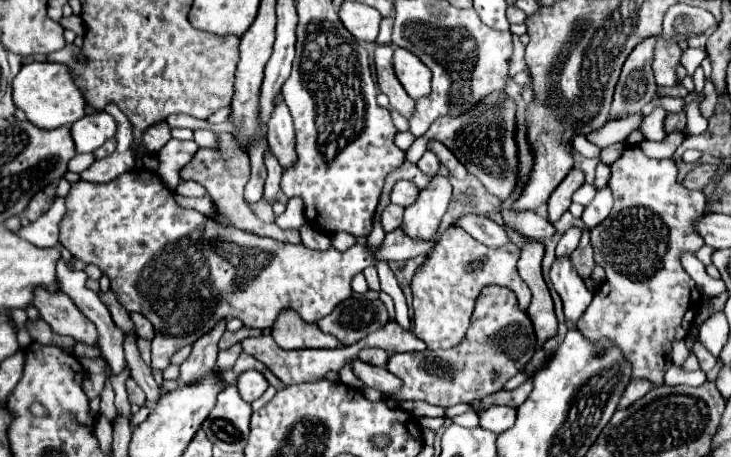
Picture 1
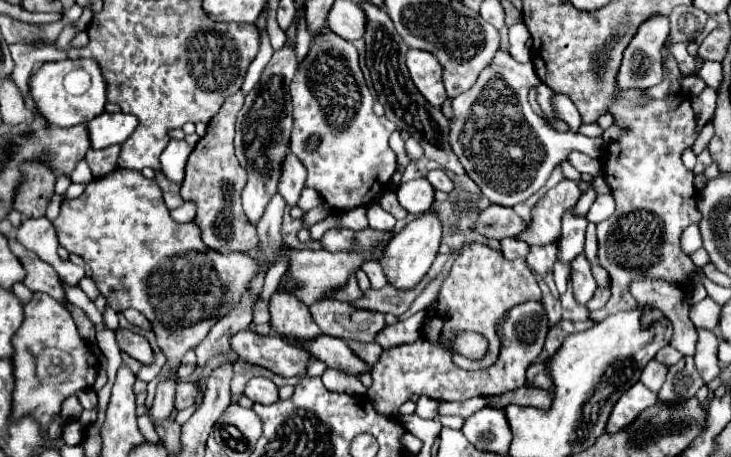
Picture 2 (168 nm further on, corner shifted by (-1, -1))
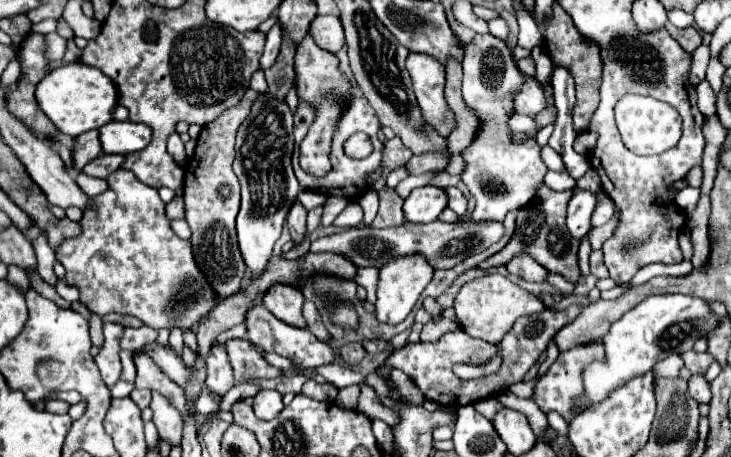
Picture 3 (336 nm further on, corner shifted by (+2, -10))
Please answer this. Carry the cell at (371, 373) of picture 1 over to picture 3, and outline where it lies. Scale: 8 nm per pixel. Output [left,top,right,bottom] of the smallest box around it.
[246,305,336,367]

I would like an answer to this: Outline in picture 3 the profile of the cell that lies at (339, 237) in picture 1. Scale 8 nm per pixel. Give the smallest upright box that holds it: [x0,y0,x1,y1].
[310,219,504,269]

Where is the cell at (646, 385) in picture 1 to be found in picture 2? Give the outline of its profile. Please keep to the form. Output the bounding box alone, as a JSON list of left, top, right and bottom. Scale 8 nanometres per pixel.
[641,360,669,392]

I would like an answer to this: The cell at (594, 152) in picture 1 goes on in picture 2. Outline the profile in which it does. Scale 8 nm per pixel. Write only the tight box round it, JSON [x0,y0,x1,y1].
[551,94,581,132]

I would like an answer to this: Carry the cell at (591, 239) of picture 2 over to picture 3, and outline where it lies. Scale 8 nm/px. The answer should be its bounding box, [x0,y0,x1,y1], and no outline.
[588,217,616,251]

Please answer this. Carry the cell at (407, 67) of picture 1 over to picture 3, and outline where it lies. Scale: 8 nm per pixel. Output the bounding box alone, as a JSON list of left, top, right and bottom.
[406,53,454,137]

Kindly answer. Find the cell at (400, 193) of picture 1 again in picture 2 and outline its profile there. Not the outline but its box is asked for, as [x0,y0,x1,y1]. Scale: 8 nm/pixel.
[397,178,435,214]

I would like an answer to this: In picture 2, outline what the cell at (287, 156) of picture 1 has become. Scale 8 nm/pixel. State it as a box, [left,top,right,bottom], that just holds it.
[279,150,307,208]

